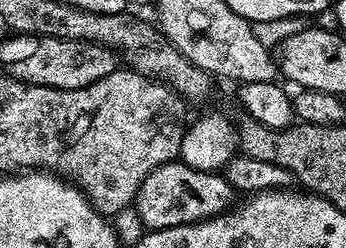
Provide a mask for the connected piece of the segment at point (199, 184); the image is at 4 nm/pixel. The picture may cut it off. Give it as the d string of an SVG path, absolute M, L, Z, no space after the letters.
M177 159L161 164L148 174L148 178L144 178L136 197L136 207L147 229L153 230L211 220L213 216L230 211L235 200L234 187L227 182L225 175L196 170Z

